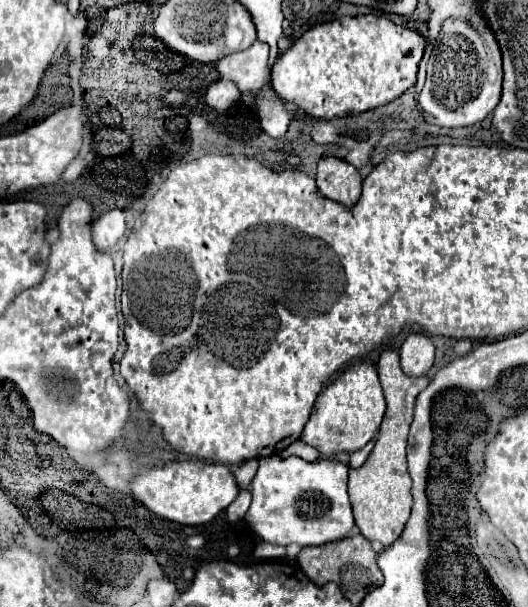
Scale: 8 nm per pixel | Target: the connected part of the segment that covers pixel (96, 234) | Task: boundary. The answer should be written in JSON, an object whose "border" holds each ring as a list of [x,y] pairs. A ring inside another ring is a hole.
{"border":[[[119,209],[107,211],[91,223],[91,237],[99,251],[111,251],[125,235],[125,217]]]}

